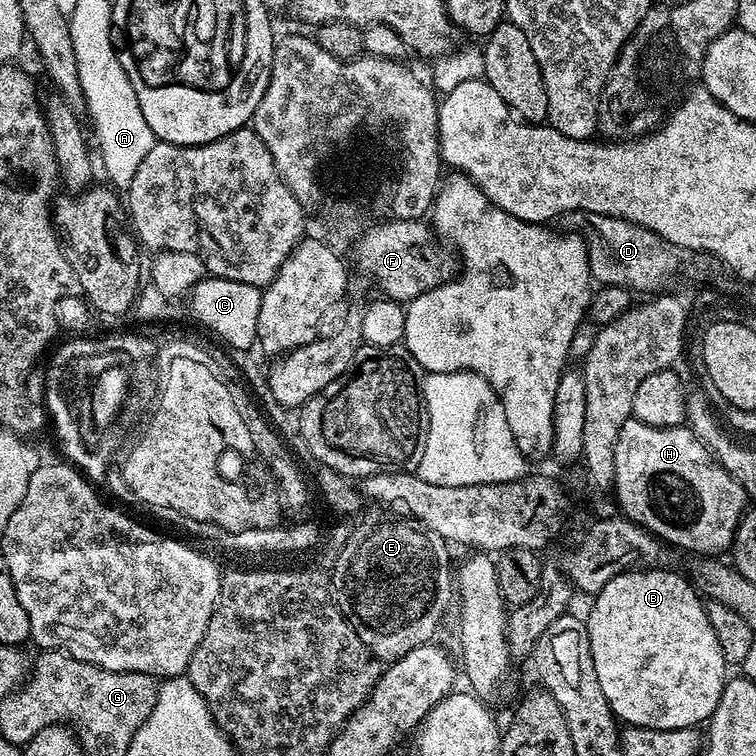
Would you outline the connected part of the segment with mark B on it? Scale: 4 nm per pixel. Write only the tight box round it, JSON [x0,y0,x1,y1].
[586,566,730,730]

